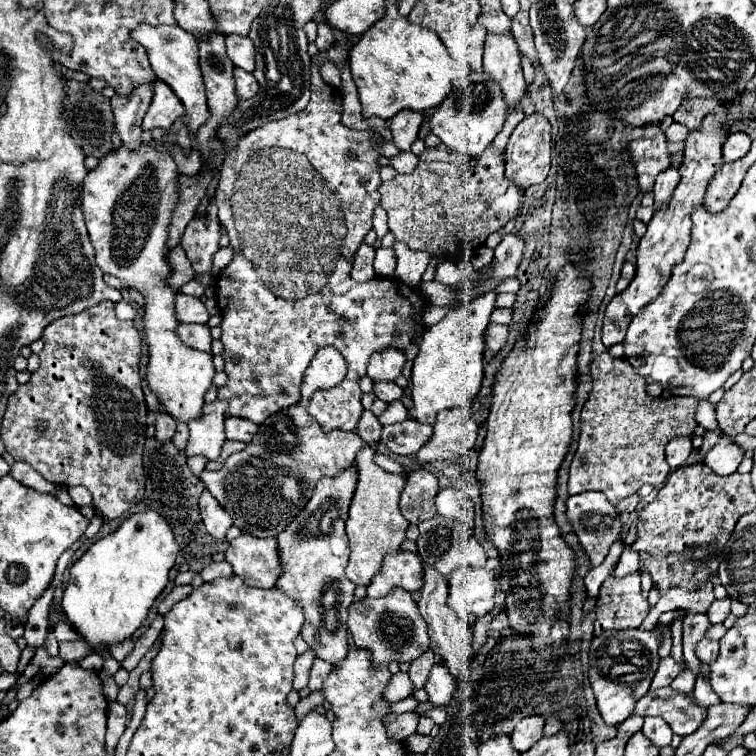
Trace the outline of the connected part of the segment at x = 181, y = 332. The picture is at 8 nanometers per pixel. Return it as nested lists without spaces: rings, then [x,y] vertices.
[[[179,324],[177,326],[177,336],[181,342],[193,350],[201,350],[211,354],[211,332],[209,326],[203,324]]]

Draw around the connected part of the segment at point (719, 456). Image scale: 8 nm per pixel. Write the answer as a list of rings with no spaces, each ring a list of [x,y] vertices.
[[[723,436],[719,438],[719,442],[707,452],[707,458],[705,458],[705,464],[715,470],[717,474],[733,474],[737,470],[737,466],[741,464],[743,460],[743,448],[739,448],[733,438],[729,436]]]

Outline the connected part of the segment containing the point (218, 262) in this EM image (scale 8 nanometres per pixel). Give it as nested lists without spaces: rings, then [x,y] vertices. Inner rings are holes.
[[[229,247],[221,248],[213,257],[212,272],[218,273],[223,270],[232,260],[233,250]]]

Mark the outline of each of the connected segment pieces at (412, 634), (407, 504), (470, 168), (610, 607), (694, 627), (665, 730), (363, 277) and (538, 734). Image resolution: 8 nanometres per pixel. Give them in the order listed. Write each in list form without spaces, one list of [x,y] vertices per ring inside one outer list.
[[[395,590],[385,598],[355,600],[349,606],[347,628],[355,646],[371,652],[375,666],[391,664],[391,662],[413,662],[415,658],[419,658],[419,654],[429,650],[427,624],[413,596],[405,590]]]
[[[417,470],[407,476],[405,490],[401,492],[399,508],[409,524],[421,524],[437,514],[435,496],[439,490],[437,478],[427,470]]]
[[[445,144],[425,148],[425,152],[419,156],[417,168],[411,174],[397,174],[393,180],[383,182],[379,192],[381,208],[387,212],[389,218],[389,230],[395,234],[397,240],[403,240],[411,250],[429,252],[437,260],[441,258],[455,262],[467,260],[469,254],[485,244],[491,232],[497,232],[509,220],[513,220],[523,206],[523,190],[519,186],[513,186],[513,182],[505,178],[503,154],[493,146],[489,146],[479,156],[457,154]]]
[[[635,572],[625,578],[609,576],[601,586],[595,614],[595,634],[639,628],[643,618],[649,614],[647,598],[641,594],[639,574]]]
[[[687,612],[685,618],[683,618],[683,656],[685,656],[685,662],[689,664],[689,668],[695,674],[701,674],[699,660],[695,656],[695,646],[705,636],[709,626],[711,626],[711,622],[709,622],[707,614]]]
[[[645,718],[645,724],[641,728],[641,732],[655,744],[655,746],[669,746],[673,732],[669,730],[669,724],[663,718]]]
[[[363,244],[353,260],[353,270],[351,270],[351,278],[355,282],[369,282],[375,278],[375,270],[373,270],[373,258],[375,258],[375,250],[367,244]]]
[[[529,716],[529,718],[523,718],[515,726],[515,730],[511,734],[511,746],[519,754],[523,754],[541,738],[543,738],[543,718],[541,716]]]

